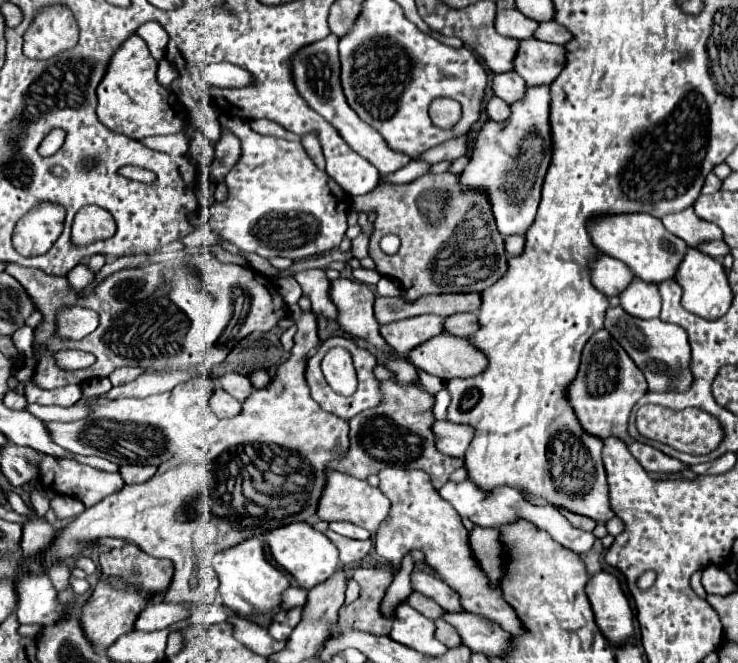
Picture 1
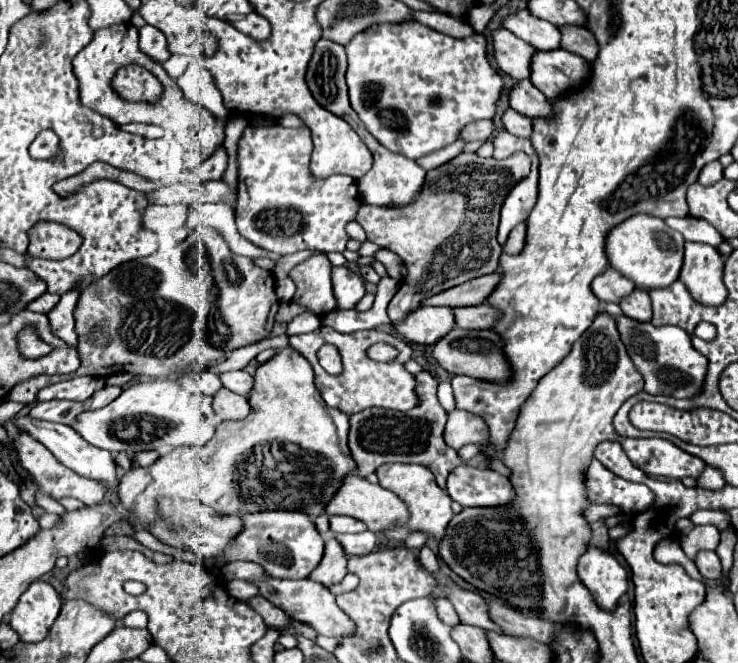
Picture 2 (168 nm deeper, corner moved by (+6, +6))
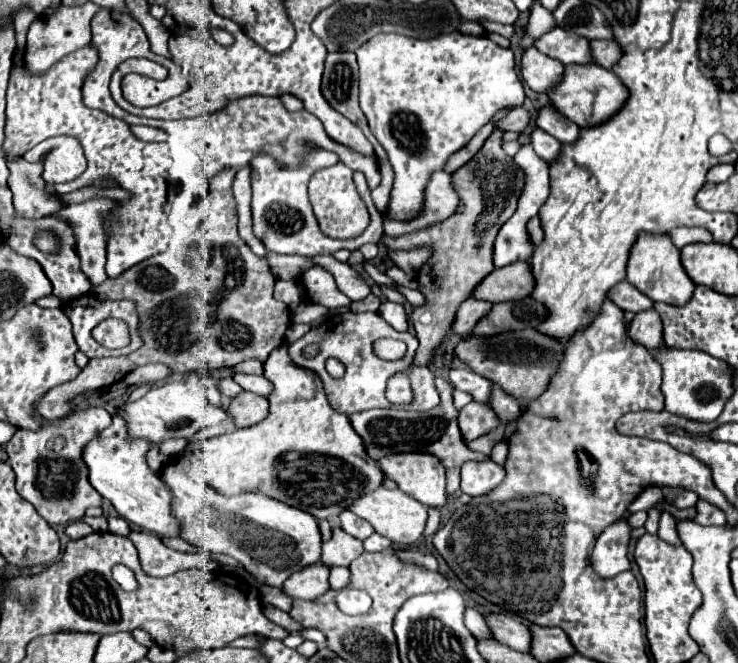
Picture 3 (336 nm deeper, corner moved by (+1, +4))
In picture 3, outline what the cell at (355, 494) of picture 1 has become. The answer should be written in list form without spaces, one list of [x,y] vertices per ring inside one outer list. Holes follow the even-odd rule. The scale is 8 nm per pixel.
[[[379,488],[373,494],[365,494],[363,498],[359,498],[349,510],[355,512],[359,518],[367,520],[381,536],[405,546],[413,546],[423,536],[425,522],[427,522],[427,508],[415,498],[403,494],[401,490]]]

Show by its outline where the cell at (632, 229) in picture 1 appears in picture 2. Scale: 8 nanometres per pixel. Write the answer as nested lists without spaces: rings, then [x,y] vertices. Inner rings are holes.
[[[638,214],[630,216],[630,220],[624,220],[622,224],[618,224],[618,228],[610,230],[610,236],[606,236],[606,256],[612,268],[634,280],[636,288],[664,288],[670,286],[680,274],[684,240],[682,234],[668,228],[664,220],[658,220],[656,216]]]

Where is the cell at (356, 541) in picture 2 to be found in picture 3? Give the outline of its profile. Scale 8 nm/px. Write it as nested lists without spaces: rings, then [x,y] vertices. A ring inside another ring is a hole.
[[[373,534],[371,538],[367,538],[367,540],[363,542],[363,546],[365,546],[367,552],[379,552],[379,550],[383,550],[383,548],[389,548],[389,546],[391,546],[391,540],[387,540],[387,538],[381,536],[381,534]]]

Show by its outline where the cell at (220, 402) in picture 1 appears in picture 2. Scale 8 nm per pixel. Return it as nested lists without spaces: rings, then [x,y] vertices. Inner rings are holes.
[[[220,388],[220,390],[214,394],[212,408],[214,408],[214,412],[216,412],[222,420],[242,420],[242,418],[246,418],[248,412],[250,412],[250,406],[248,406],[246,396],[234,394],[232,390],[226,390],[226,388]]]

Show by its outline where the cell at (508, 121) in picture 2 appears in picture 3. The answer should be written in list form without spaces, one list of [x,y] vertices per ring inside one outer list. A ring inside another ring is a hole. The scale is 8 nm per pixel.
[[[533,130],[531,134],[531,144],[535,148],[535,152],[545,160],[545,162],[557,162],[561,158],[563,146],[551,138],[551,134],[547,134],[545,130]]]

